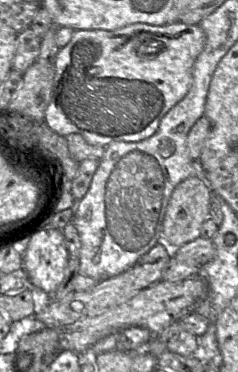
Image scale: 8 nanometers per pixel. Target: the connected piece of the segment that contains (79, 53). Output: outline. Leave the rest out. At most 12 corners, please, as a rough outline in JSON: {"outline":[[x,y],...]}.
{"outline":[[200,25],[75,30],[44,122],[138,142],[188,93]]}

